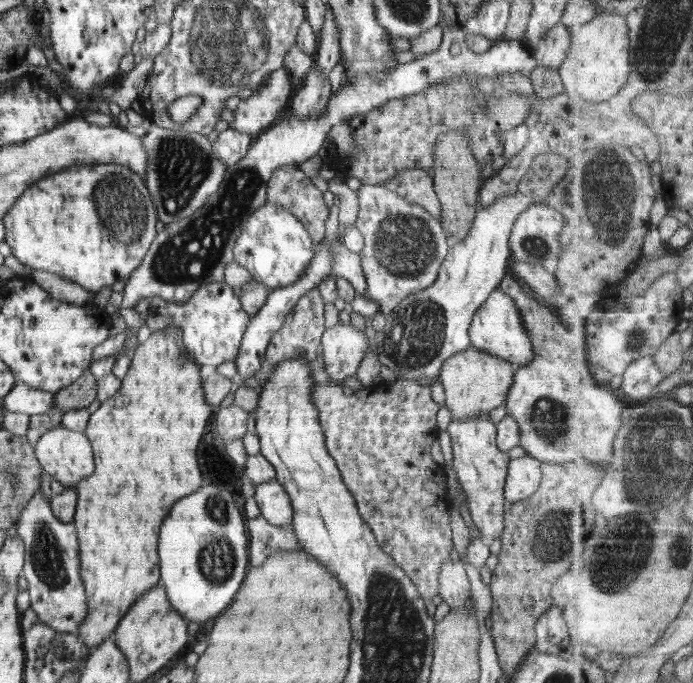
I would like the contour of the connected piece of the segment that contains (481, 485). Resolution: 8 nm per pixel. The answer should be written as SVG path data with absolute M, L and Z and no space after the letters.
M485 415L469 420L452 419L447 432L452 438L453 469L468 496L471 518L480 536L489 543L493 542L495 538L500 538L505 528L504 487L510 462L509 455L497 448L497 426Z

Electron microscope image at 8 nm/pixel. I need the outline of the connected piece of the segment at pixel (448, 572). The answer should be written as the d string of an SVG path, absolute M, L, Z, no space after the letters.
M448 558L442 563L439 582L441 583L439 596L448 603L450 608L466 605L466 601L470 601L472 597L470 581L468 581L461 559Z

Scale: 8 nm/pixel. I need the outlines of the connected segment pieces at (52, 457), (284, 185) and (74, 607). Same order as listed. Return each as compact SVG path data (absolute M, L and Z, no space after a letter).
M61 426L39 437L34 448L43 470L67 489L94 472L90 440L82 432Z
M288 164L274 170L267 187L267 202L286 208L299 221L302 221L312 240L318 244L326 234L326 221L330 216L330 207L324 202L323 193L311 184L310 178L306 177L298 165Z
M41 490L32 496L20 516L18 535L22 537L26 553L22 575L28 581L30 608L42 622L56 631L78 634L80 623L86 619L88 604L84 584L80 580L80 548L75 525L55 518L51 500Z

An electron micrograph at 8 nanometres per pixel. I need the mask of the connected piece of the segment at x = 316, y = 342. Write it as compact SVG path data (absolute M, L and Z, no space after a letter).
M314 287L298 299L294 308L286 315L282 328L270 339L264 361L269 363L282 362L282 360L294 360L294 358L308 358L310 362L316 360L316 352L321 346L321 338L326 329L324 325L324 305L322 295L317 287Z

